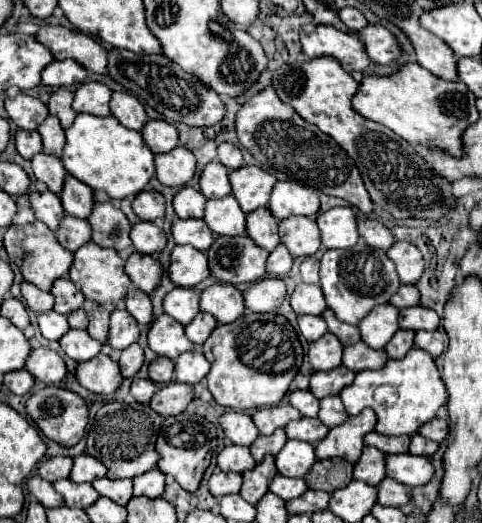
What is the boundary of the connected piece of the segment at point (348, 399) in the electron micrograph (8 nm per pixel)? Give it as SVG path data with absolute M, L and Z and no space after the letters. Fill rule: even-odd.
M412 347L404 359L390 359L382 369L360 371L352 385L340 393L344 407L350 415L362 409L374 409L378 417L376 431L382 435L416 435L418 429L432 421L440 407L448 403L448 393L434 359L418 347Z

